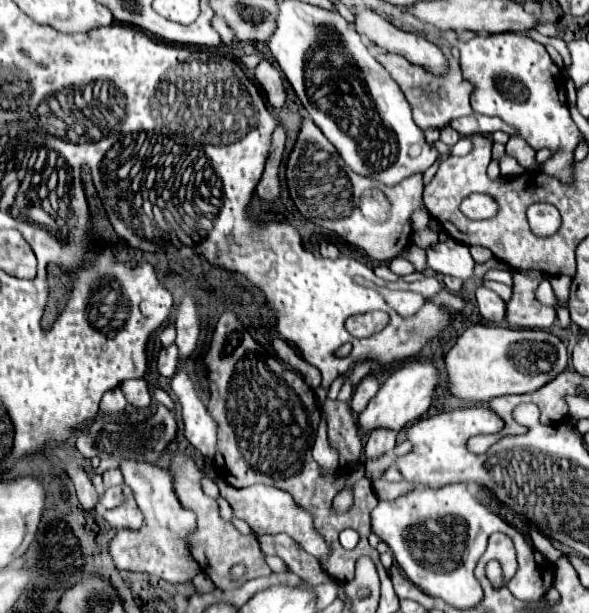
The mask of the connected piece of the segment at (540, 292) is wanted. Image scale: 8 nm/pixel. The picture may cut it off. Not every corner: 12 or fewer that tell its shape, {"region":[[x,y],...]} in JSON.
{"region":[[548,280],[536,288],[536,300],[544,306],[556,306],[558,298]]}

